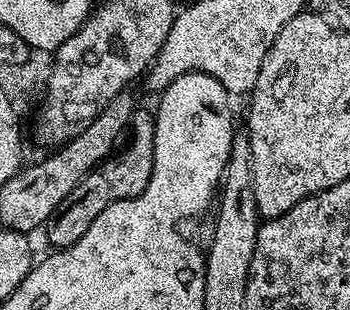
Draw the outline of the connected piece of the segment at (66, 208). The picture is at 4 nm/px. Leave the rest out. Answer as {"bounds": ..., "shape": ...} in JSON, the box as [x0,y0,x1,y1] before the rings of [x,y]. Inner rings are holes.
{"bounds":[42,110,156,249],"shape":[[[137,110],[133,114],[130,124],[130,134],[127,136],[128,144],[124,148],[108,156],[100,166],[96,167],[86,178],[77,185],[50,213],[50,217],[44,222],[42,234],[48,238],[49,248],[63,249],[74,245],[90,225],[94,225],[94,217],[106,209],[106,205],[114,205],[114,201],[133,199],[146,189],[146,185],[152,176],[154,169],[154,125],[156,124],[151,110]],[[132,131],[132,136],[131,135]],[[120,151],[120,152],[119,152]]]}

